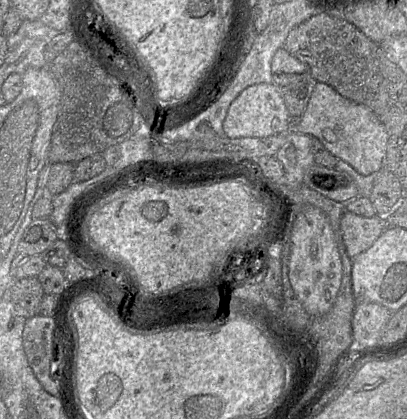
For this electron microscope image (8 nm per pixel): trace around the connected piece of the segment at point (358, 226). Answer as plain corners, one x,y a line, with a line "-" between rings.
345,211
340,220
340,229
347,255
353,259
367,250
386,228
385,216
363,217

